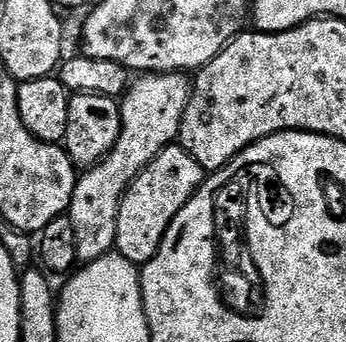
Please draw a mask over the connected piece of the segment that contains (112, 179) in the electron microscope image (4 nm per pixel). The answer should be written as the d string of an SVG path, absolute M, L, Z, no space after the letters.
M186 73L182 74L145 74L136 77L128 86L126 94L121 99L123 123L121 124L121 136L117 138L117 144L107 153L98 166L92 166L87 174L75 183L73 200L69 216L73 220L73 232L77 232L77 256L79 262L86 264L93 262L112 253L115 250L117 240L117 216L121 208L121 200L129 189L136 176L151 163L152 160L165 147L172 145L178 139L181 120L185 116L185 108L191 99L192 83Z

